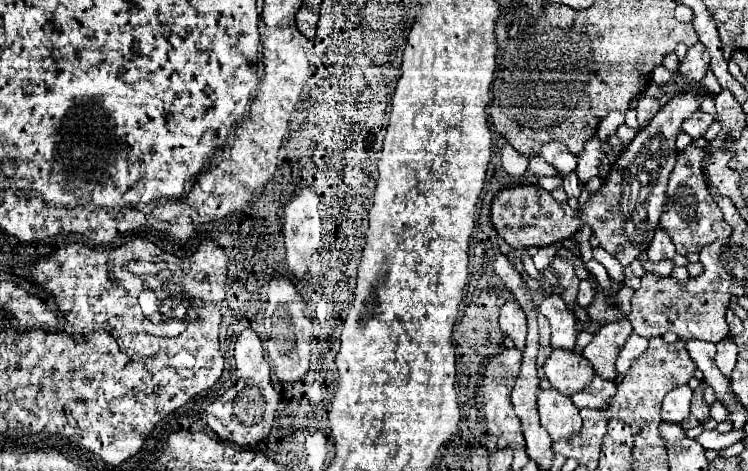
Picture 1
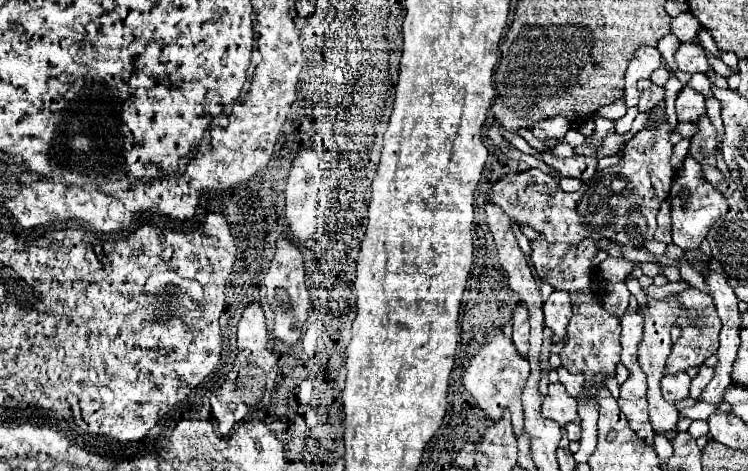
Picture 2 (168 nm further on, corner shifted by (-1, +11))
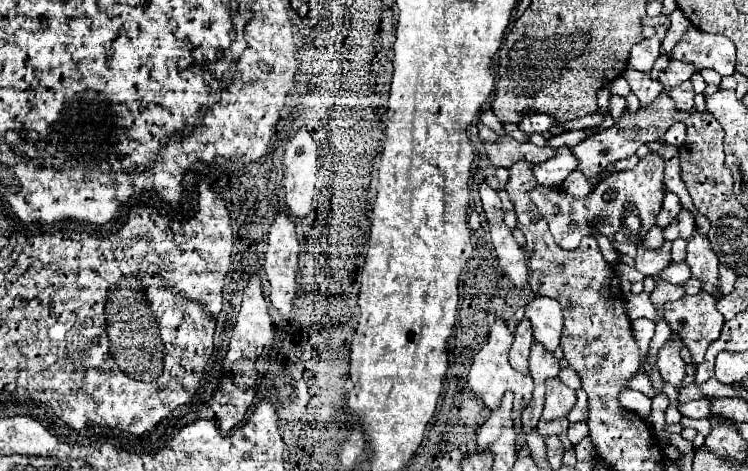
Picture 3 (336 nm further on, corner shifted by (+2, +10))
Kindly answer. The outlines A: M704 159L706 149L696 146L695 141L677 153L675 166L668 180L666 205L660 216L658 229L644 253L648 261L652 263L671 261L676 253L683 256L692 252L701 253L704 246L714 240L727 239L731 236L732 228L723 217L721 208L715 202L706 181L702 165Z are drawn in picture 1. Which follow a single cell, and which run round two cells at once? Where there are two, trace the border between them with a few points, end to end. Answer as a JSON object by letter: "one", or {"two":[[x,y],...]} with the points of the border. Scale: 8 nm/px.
{"A":{"two":[[658,229],[662,229],[670,238],[676,252]]}}

